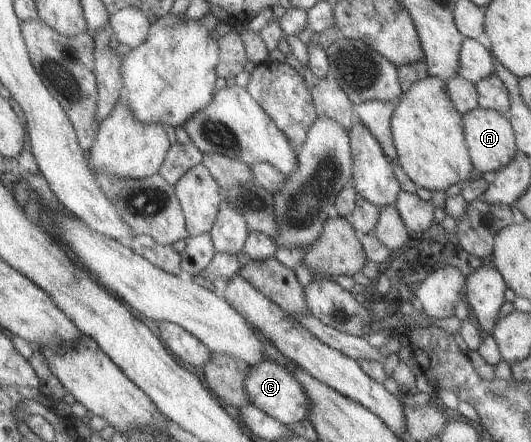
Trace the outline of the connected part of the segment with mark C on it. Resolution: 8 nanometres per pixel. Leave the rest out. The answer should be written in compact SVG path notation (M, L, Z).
M261 359L249 367L243 380L243 389L248 397L248 403L283 425L291 425L307 419L309 400L306 398L303 388L291 373L283 369L277 362Z

